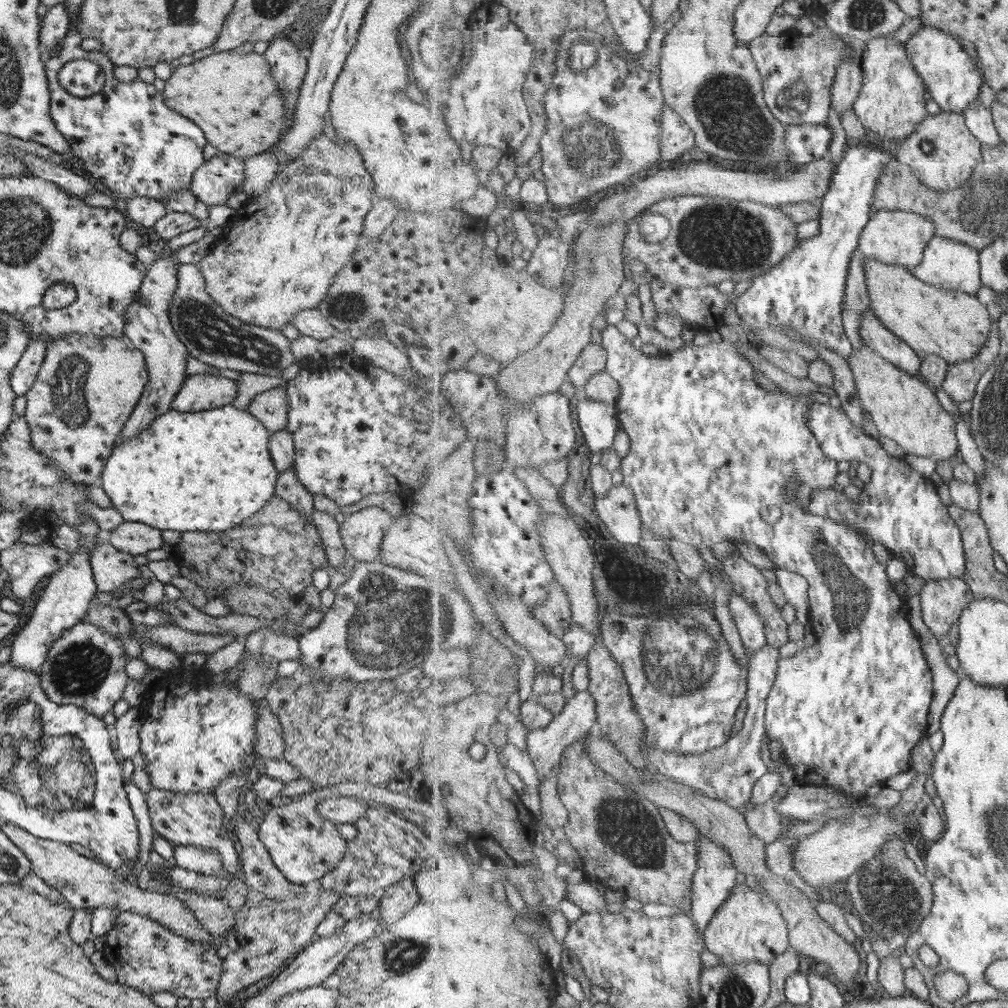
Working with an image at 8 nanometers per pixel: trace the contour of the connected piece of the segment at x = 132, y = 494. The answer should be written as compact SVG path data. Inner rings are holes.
M232 404L201 412L169 410L135 438L115 439L98 482L123 521L143 522L158 531L227 530L257 512L274 494L278 472L267 452L267 438L267 430L255 417Z

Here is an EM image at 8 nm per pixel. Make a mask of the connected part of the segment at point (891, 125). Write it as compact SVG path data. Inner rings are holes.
M892 34L872 38L862 44L865 68L864 83L853 110L867 129L885 140L906 139L928 117L927 87L914 63L907 54L906 43L899 42Z

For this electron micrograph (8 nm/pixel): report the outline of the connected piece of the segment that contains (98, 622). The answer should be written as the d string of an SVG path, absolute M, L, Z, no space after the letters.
M91 602L82 622L92 624L108 632L111 636L117 637L129 657L140 656L142 651L140 644L132 636L132 624L124 610L98 606L97 603Z

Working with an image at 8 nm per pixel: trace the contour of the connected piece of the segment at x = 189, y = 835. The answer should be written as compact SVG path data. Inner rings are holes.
M149 789L144 797L151 828L156 836L173 845L200 846L214 850L221 859L221 868L236 878L240 876L240 856L238 847L230 834L221 834L221 824L225 818L222 808L215 800L213 792L170 792L170 790Z

